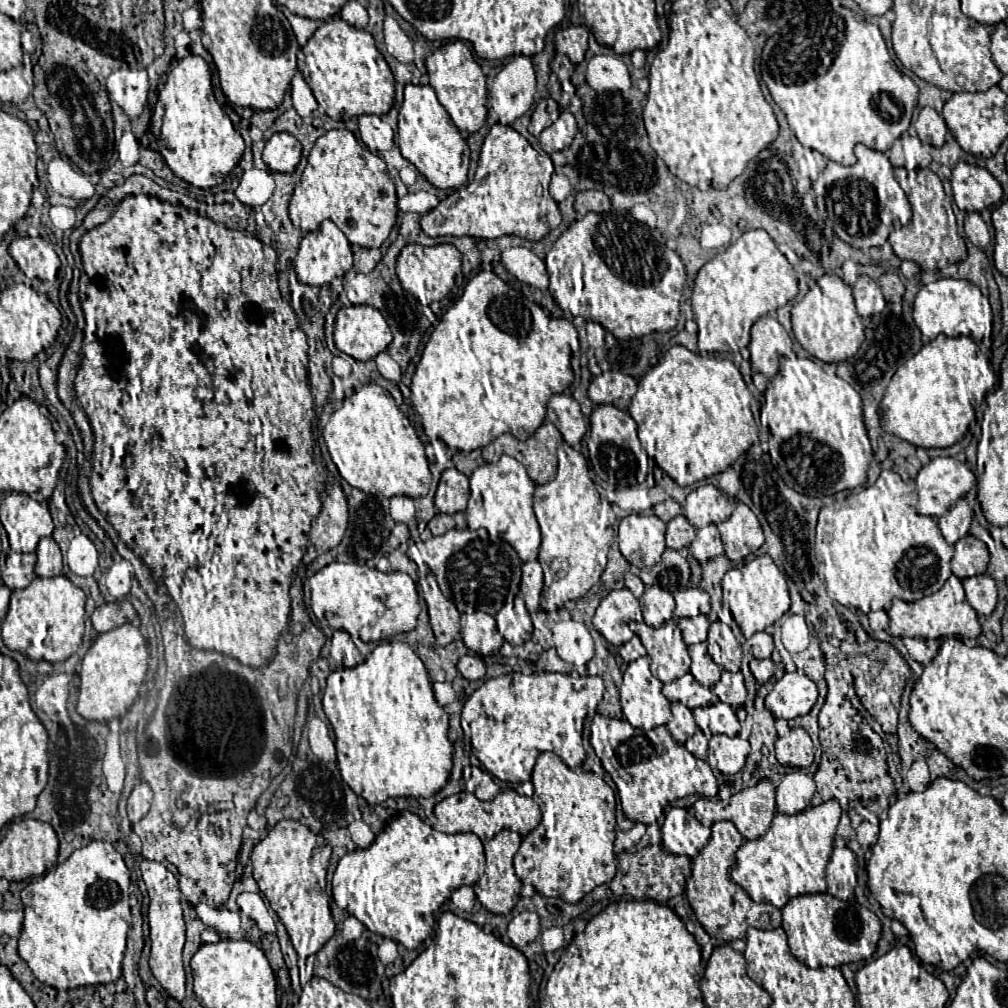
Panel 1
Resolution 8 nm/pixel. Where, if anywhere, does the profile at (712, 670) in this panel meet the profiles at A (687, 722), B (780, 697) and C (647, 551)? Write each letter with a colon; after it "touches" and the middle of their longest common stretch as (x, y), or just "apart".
A: apart
B: apart
C: apart

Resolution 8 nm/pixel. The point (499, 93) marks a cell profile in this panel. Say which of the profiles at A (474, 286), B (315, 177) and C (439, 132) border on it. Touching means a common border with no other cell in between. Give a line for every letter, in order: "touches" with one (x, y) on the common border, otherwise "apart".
A: apart
B: apart
C: apart

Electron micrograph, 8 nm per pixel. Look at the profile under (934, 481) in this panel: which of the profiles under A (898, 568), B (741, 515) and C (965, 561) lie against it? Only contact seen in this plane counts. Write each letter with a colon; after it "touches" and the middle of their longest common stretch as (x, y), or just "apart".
A: touches (917, 502)
B: apart
C: apart

